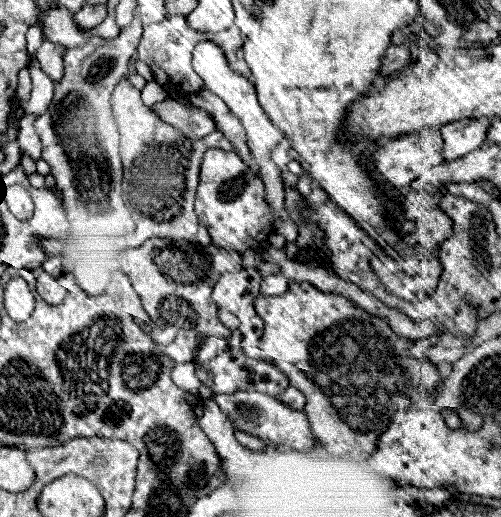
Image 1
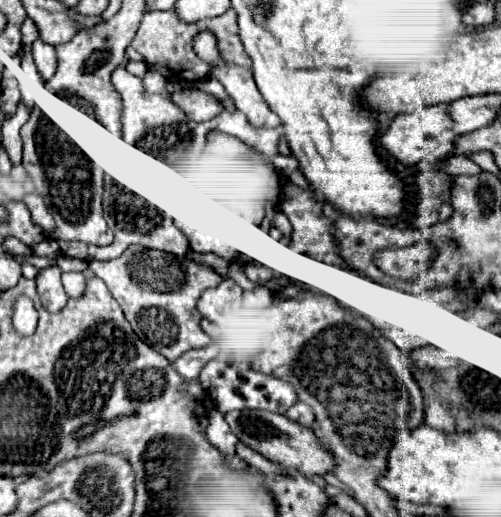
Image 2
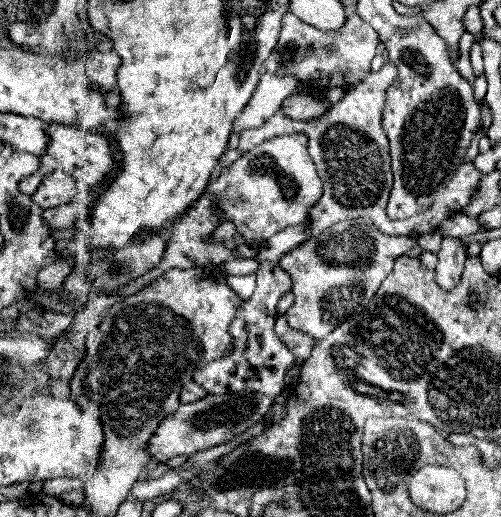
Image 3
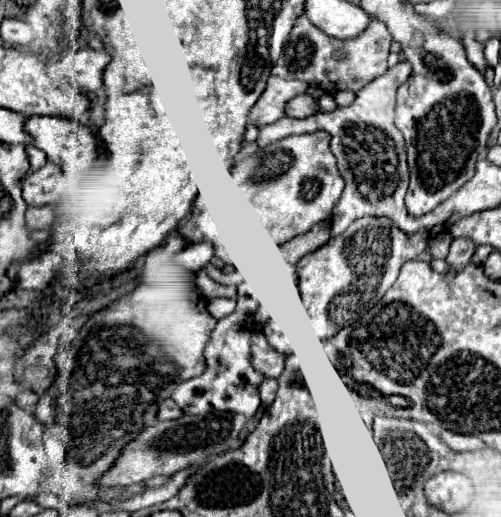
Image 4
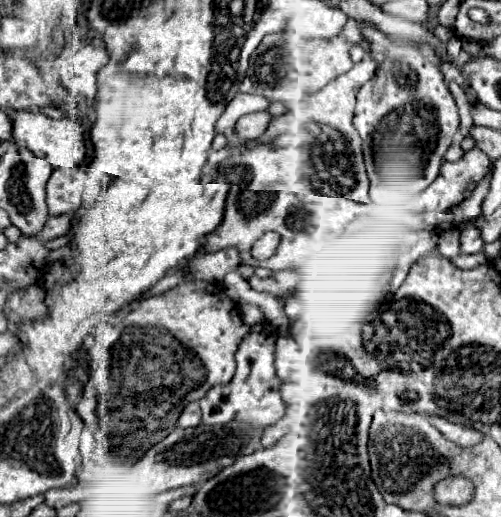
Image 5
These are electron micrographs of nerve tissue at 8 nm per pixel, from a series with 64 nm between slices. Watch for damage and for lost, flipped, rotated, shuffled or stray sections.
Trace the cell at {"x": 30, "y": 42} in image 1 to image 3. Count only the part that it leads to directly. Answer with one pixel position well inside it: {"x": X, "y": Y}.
{"x": 473, "y": 23}

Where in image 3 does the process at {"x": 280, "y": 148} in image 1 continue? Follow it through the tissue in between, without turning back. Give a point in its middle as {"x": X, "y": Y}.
{"x": 352, "y": 155}

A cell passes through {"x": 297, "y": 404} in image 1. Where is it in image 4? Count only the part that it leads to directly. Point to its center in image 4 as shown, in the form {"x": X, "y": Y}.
{"x": 169, "y": 411}

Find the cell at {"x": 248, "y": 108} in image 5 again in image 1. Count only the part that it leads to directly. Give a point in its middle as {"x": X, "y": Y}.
{"x": 238, "y": 94}

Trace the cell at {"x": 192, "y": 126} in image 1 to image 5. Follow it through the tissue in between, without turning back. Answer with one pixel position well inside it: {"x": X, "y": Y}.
{"x": 249, "y": 128}

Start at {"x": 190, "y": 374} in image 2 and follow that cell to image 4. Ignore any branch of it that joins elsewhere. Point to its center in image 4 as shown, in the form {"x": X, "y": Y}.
{"x": 266, "y": 361}

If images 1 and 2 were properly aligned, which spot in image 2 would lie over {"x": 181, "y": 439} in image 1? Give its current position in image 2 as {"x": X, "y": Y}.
{"x": 184, "y": 452}

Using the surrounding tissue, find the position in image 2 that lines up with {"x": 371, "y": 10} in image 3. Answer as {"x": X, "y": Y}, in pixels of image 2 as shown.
{"x": 140, "y": 12}

